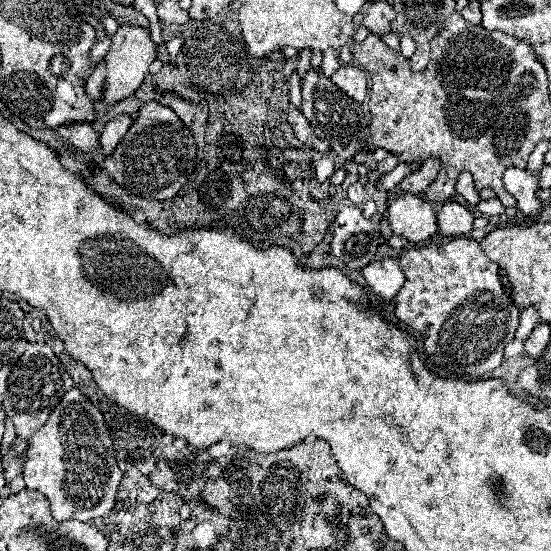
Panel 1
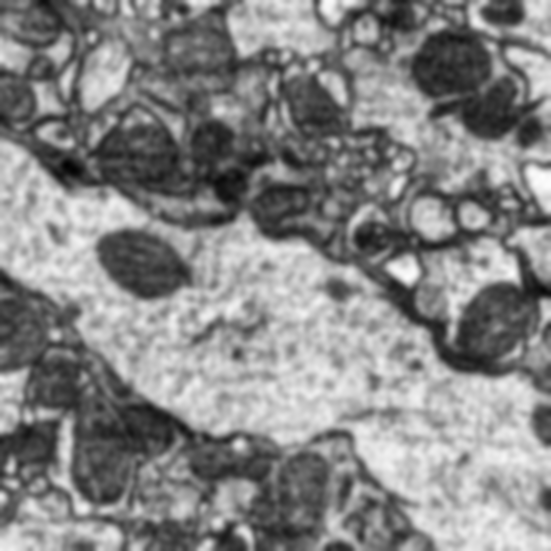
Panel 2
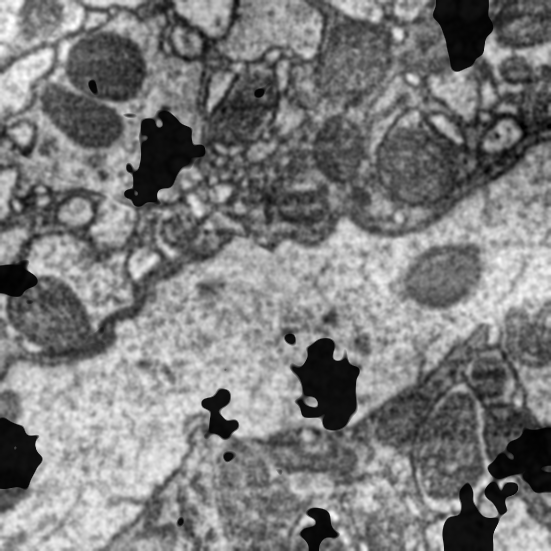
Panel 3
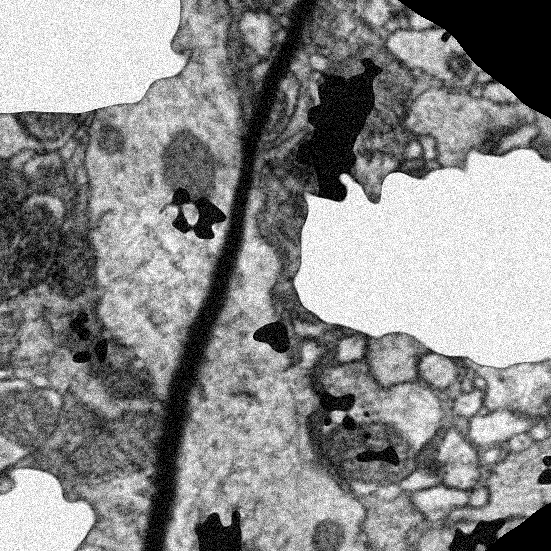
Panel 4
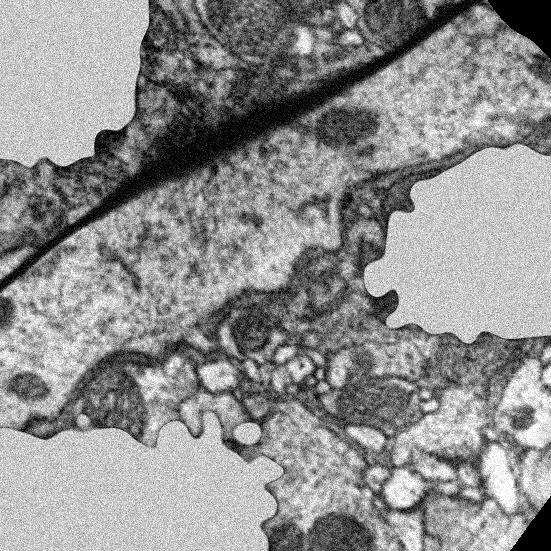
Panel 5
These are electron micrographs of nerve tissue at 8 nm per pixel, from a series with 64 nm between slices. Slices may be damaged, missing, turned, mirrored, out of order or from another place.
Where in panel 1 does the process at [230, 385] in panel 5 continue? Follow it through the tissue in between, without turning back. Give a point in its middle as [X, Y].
[385, 279]

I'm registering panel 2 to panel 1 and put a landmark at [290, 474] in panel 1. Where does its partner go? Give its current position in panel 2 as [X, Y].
[308, 470]

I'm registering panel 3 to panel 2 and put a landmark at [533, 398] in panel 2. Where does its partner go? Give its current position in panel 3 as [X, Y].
[15, 395]

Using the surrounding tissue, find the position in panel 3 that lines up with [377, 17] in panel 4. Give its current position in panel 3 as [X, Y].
[403, 6]

